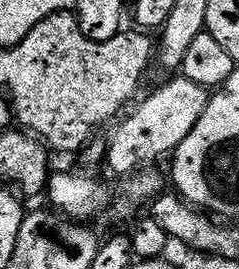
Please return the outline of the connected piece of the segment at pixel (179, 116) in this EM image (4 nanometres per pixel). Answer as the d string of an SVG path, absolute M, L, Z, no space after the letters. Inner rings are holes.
M180 73L175 74L175 79L162 84L151 95L142 100L139 98L133 104L135 107L131 115L123 114L117 120L118 128L111 133L110 140L105 140L104 143L105 166L110 166L118 177L125 177L131 171L153 164L153 159L160 158L162 154L165 156L173 152L180 145L180 141L188 137L200 113L204 113L207 98L207 88L196 85L196 81L188 81Z

